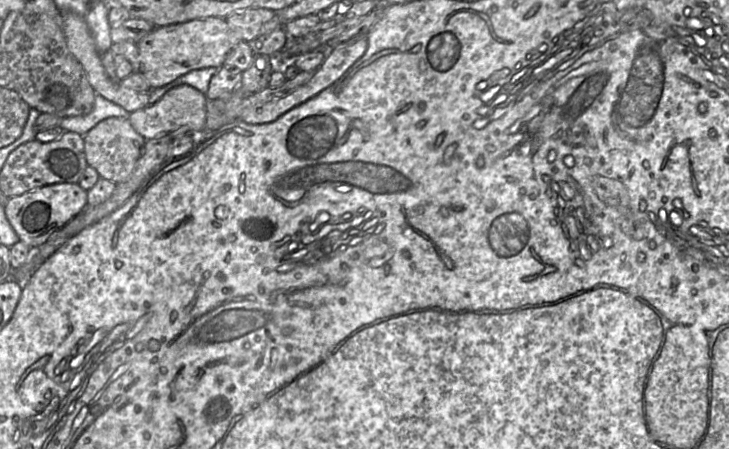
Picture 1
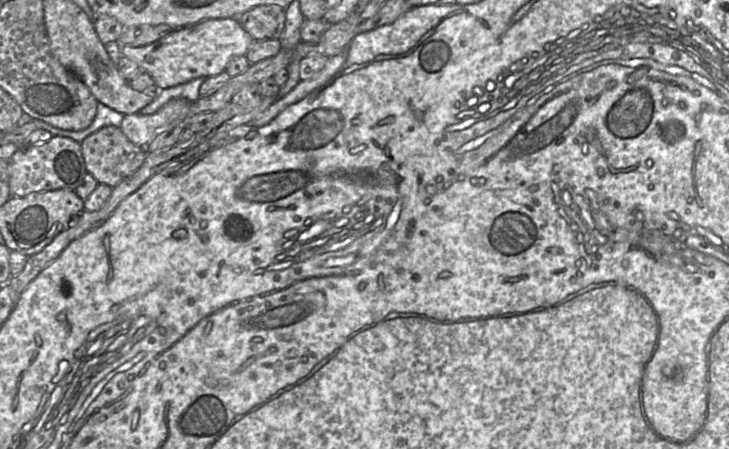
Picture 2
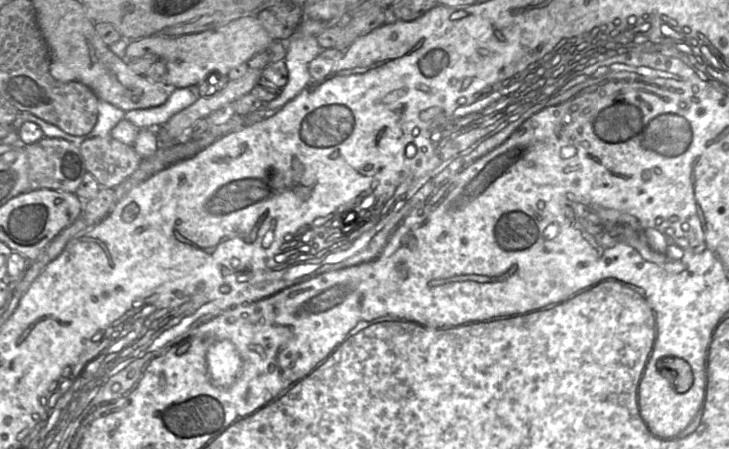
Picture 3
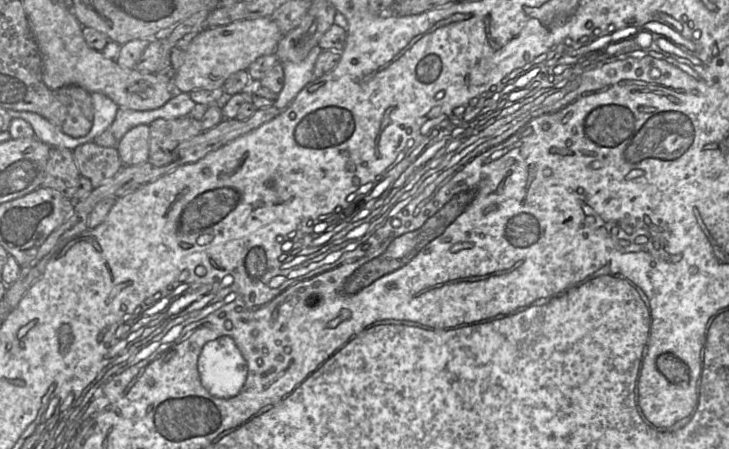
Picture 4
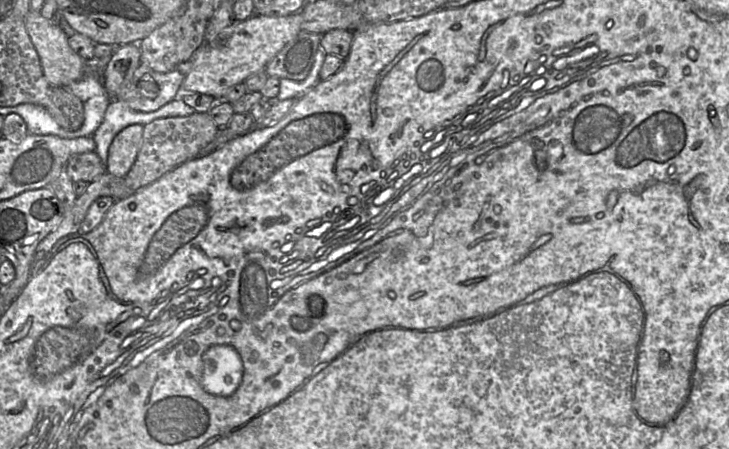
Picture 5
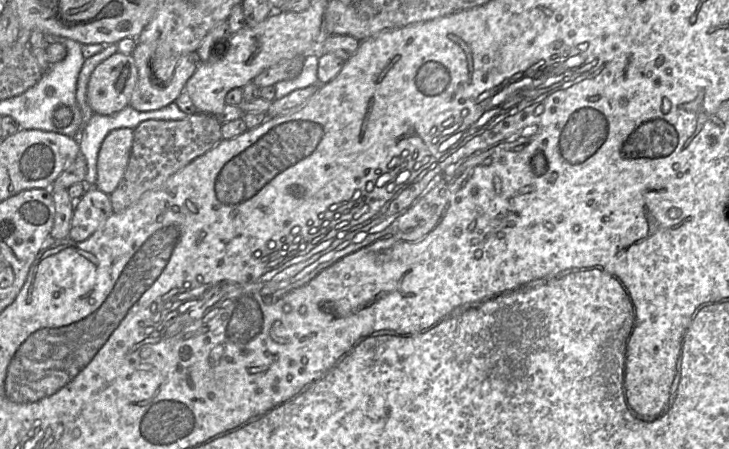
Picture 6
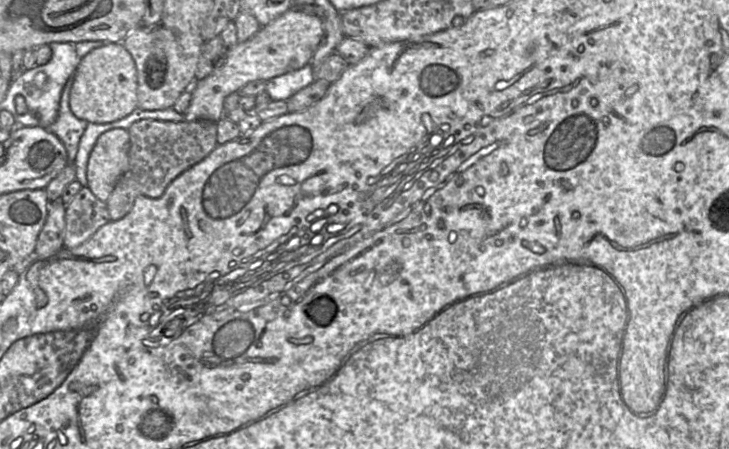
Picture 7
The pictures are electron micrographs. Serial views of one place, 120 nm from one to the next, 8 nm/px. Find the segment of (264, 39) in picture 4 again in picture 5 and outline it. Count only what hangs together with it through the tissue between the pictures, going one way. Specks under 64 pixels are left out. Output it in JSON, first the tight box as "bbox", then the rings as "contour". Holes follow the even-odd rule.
{"bbox":[182,12,302,100],"contour":[[[302,12],[287,16],[264,16],[255,14],[243,21],[237,21],[214,40],[206,42],[195,51],[185,65],[182,92],[196,92],[210,95],[217,100],[225,100],[231,87],[243,83],[254,73],[265,70],[266,65],[300,31]]]}

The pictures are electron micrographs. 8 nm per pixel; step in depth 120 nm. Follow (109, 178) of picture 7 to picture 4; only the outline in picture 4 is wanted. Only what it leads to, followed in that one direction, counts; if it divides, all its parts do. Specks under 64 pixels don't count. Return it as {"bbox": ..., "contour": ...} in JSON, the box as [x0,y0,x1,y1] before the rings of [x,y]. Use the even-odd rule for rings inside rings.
{"bbox":[117,125,149,166],"contour":[[[149,125],[130,129],[118,142],[117,151],[124,166],[135,166],[148,161]]]}

